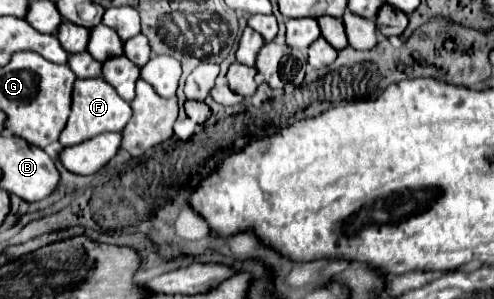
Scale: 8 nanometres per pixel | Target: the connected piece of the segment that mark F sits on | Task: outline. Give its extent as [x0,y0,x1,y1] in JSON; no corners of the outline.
[60,78,132,148]

